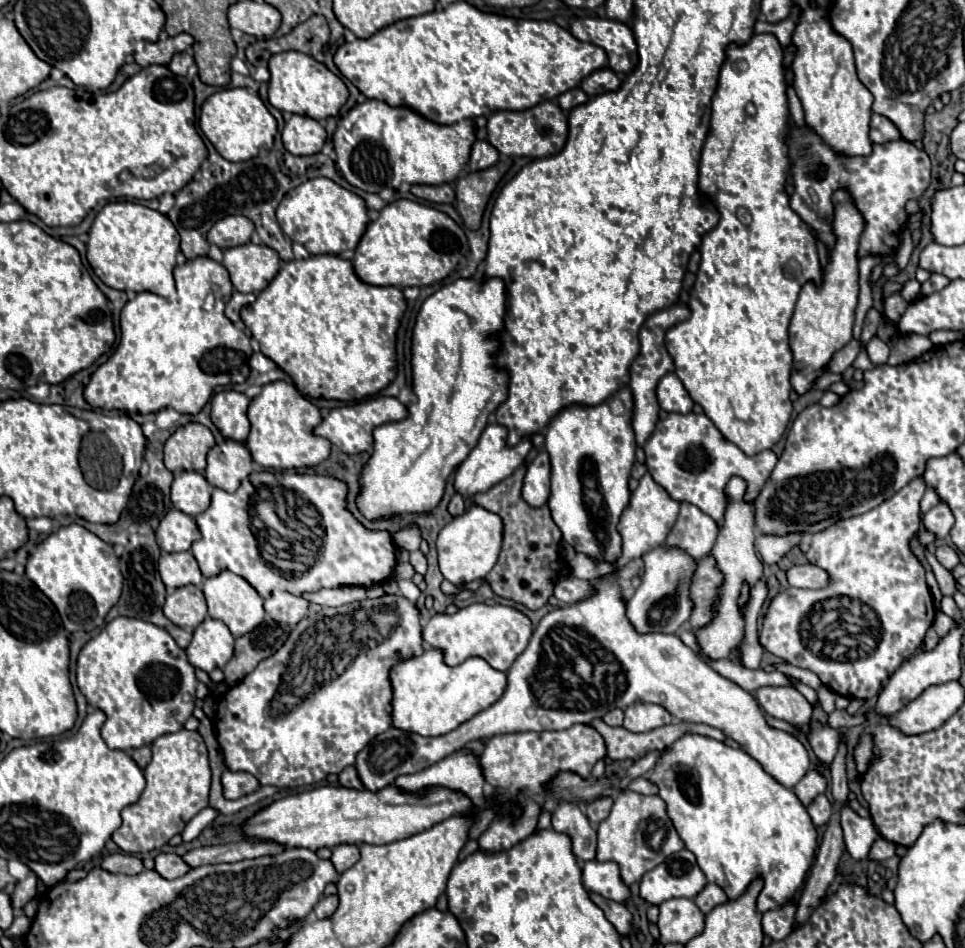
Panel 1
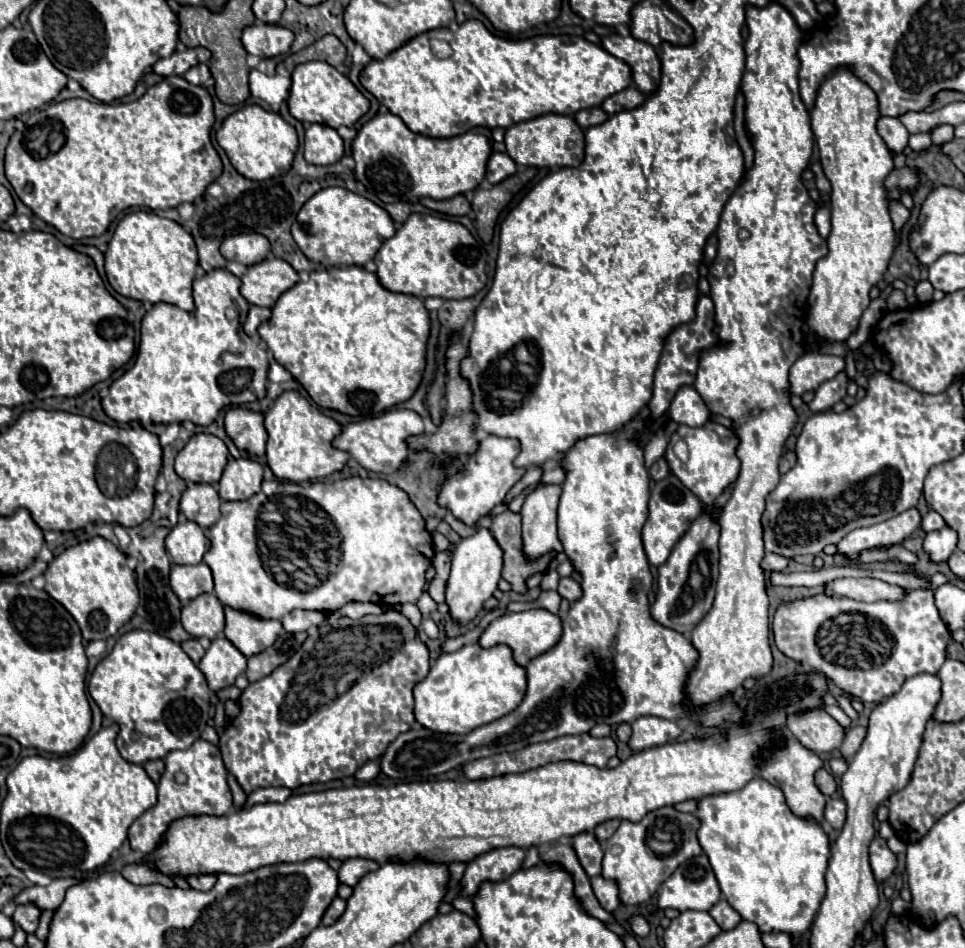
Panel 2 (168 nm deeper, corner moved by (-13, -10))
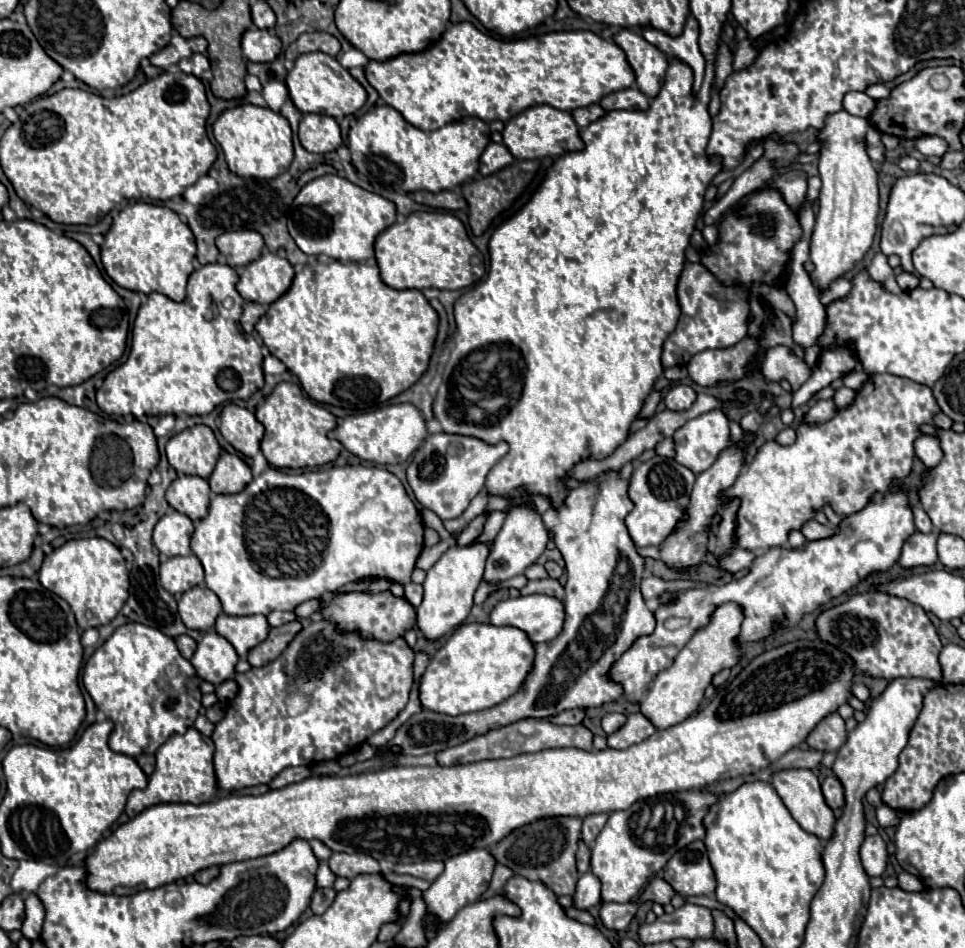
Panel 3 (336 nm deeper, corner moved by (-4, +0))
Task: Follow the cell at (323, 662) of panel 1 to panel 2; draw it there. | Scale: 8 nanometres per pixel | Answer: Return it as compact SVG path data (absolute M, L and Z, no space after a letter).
M396 610L358 620L324 620L314 634L308 634L300 650L270 676L248 684L240 696L240 714L220 738L220 752L226 768L236 776L246 794L264 786L298 788L314 782L330 782L354 776L366 760L378 760L398 734L414 724L412 688L430 670L430 650L418 638L412 622Z

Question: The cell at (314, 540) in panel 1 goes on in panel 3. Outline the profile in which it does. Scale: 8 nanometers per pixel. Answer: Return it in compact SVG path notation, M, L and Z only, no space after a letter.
M333 466L329 470L303 472L303 474L285 474L277 468L269 468L261 476L257 476L243 492L219 494L219 496L211 498L207 518L195 522L191 550L203 564L205 584L209 590L213 590L219 596L225 614L229 614L229 616L249 616L249 614L267 616L273 610L293 610L301 602L331 594L337 588L341 588L343 584L355 582L363 576L387 576L389 580L401 582L401 584L411 582L411 572L415 568L415 560L423 550L423 524L421 524L421 516L419 516L415 504L409 500L407 492L405 492L401 480L385 468L377 468L377 466L343 466L343 468L339 468L339 466Z

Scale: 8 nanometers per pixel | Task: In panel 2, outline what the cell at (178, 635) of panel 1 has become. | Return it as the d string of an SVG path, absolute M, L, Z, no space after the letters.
M192 638L192 640L186 640L186 642L182 642L182 648L184 648L184 652L198 664L200 662L200 658L204 656L204 648L200 646L200 642L196 640L196 638Z

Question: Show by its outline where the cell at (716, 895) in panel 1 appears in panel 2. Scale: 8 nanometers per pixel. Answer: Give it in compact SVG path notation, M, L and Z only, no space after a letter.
M724 898L718 904L714 904L714 908L710 908L710 916L716 920L716 924L722 930L730 930L730 928L734 928L742 920L742 916Z

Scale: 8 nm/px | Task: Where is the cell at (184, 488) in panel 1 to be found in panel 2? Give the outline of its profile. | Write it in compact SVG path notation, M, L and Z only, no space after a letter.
M190 484L180 498L180 512L198 526L208 528L220 516L220 496L210 484Z

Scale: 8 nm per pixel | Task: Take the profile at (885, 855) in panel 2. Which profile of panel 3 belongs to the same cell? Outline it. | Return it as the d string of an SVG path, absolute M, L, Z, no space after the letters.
M879 834L865 836L861 848L861 862L867 876L881 876L887 868L887 846Z

